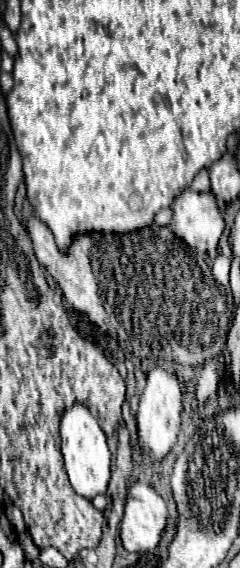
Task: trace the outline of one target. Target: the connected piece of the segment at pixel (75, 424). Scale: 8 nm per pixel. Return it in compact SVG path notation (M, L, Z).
M74 404L72 408L68 408L60 420L60 436L62 436L64 466L66 466L72 488L84 498L94 498L96 494L104 494L110 482L110 456L112 454L106 444L106 434L98 426L90 410L80 404Z

